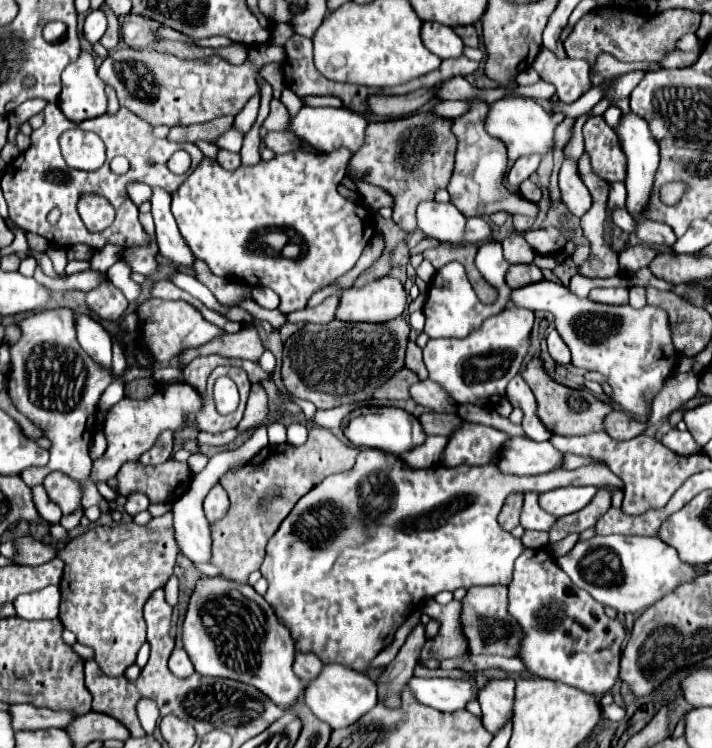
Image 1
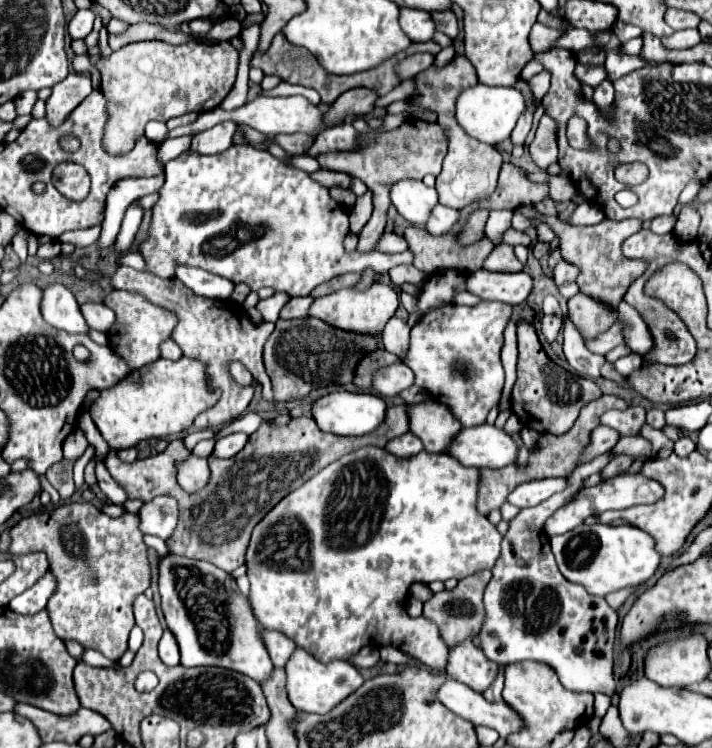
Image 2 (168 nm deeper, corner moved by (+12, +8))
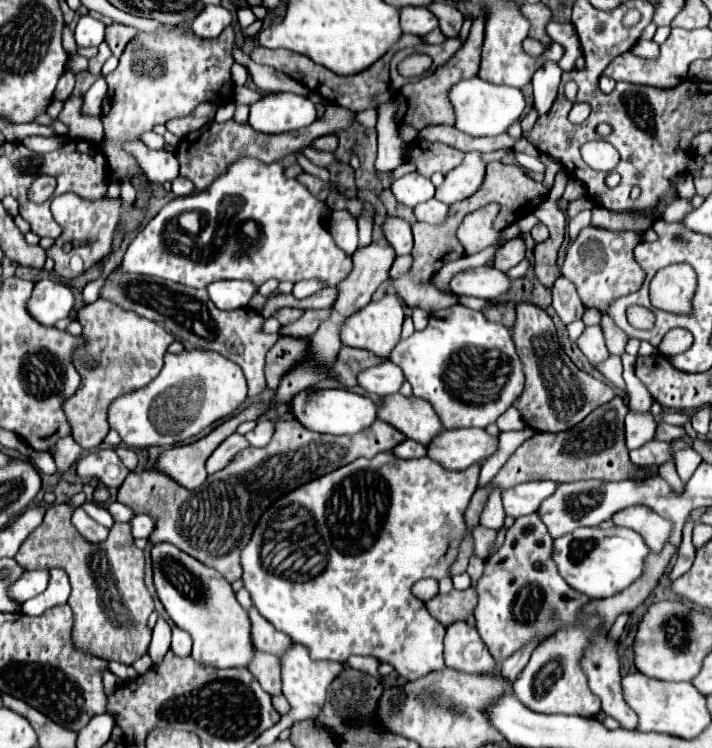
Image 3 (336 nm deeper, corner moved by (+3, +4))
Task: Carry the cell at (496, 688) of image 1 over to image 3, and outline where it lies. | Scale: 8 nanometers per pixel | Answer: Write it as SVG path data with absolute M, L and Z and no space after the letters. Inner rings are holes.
M465 621L447 627L445 665L469 675L495 675L499 663L487 651L477 629Z

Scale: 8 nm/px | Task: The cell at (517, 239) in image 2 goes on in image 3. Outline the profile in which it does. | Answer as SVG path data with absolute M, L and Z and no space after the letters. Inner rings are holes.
M491 203L469 213L461 227L457 229L457 239L463 245L467 255L479 253L491 245L501 247L503 243L507 243L509 239L505 239L503 231L497 231L493 227L493 221L500 210L500 206L496 203Z

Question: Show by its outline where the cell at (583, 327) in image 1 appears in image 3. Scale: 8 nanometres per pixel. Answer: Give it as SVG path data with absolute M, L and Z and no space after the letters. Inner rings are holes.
M475 267L463 273L457 273L451 283L451 291L455 295L469 295L487 301L497 301L507 295L513 287L513 279L495 267Z

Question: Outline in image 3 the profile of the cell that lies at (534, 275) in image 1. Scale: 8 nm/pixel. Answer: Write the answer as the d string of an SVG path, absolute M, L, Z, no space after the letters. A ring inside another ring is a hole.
M511 239L501 249L497 249L497 253L493 257L493 263L495 263L495 269L509 271L519 261L523 261L523 257L525 257L525 243L523 243L523 239Z

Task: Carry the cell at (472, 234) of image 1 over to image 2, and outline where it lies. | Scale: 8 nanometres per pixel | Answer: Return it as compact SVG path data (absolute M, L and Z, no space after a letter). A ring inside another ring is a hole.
M436 205L436 209L432 209L432 215L428 217L428 225L426 229L432 235L442 235L446 231L450 231L450 227L456 223L458 219L458 211L456 209L448 209L444 205Z

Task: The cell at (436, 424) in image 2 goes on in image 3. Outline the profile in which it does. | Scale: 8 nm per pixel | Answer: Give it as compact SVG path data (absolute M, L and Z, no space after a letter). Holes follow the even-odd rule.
M395 393L393 397L385 397L385 403L377 413L379 419L389 421L393 427L405 433L407 439L421 441L423 445L429 445L443 431L435 409L429 405L429 401L419 397L403 397L401 393Z

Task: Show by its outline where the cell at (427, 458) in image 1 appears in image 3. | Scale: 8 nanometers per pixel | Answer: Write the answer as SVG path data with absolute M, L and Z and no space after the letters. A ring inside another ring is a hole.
M405 439L401 445L397 445L397 449L393 449L393 453L399 459L415 459L415 457L425 457L427 455L427 447L413 441L413 439Z

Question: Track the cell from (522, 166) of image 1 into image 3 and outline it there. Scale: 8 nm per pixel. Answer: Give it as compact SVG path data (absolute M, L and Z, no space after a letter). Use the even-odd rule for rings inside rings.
M545 63L541 69L537 69L537 73L533 75L533 105L541 115L549 113L555 97L557 97L557 89L559 89L559 81L561 81L563 71L559 69L557 63Z

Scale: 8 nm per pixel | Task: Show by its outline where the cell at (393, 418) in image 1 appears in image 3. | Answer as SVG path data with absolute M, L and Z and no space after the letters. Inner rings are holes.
M323 389L323 391L301 391L291 401L293 415L307 429L329 435L355 435L377 421L377 407L369 397L357 395L347 389Z

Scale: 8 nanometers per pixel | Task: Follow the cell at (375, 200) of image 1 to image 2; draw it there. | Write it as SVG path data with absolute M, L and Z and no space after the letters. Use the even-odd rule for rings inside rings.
M318 169L316 173L310 175L316 183L324 185L324 187L350 187L350 177L346 173L336 173L336 171L328 171L328 169Z

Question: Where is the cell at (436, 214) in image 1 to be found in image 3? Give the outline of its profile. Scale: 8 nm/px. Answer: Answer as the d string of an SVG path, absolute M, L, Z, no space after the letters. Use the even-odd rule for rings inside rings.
M409 173L409 175L403 175L401 179L393 181L391 191L393 191L395 199L409 209L417 207L419 203L429 201L435 195L433 183L427 177L419 177L417 173Z

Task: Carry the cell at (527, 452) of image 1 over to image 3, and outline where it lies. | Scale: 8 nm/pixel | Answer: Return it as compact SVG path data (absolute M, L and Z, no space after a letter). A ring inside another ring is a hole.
M453 429L441 433L441 437L427 449L427 455L433 457L433 461L451 471L463 471L497 453L499 437L489 435L485 429Z

